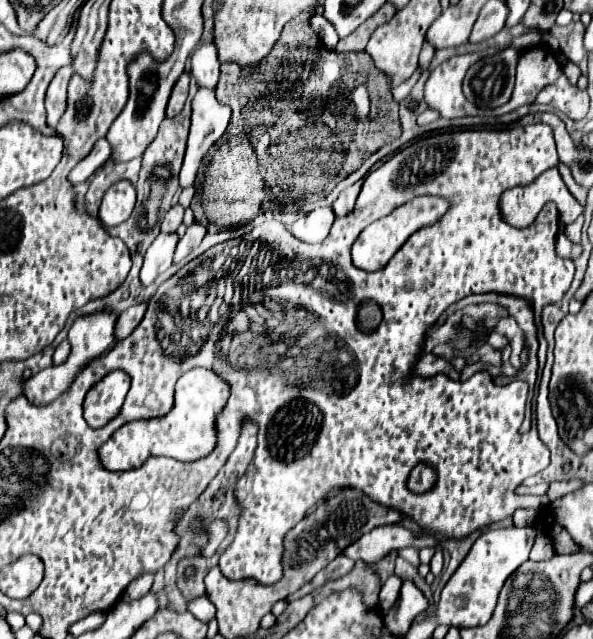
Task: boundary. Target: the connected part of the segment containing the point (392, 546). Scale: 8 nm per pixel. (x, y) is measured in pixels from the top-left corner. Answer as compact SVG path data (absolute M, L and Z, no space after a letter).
M401 524L395 526L377 526L369 534L361 536L357 542L345 548L345 556L351 560L363 560L367 564L375 564L385 558L389 552L397 552L405 546L413 546L418 550L425 547L434 547L439 544L435 537L415 537L411 530Z

